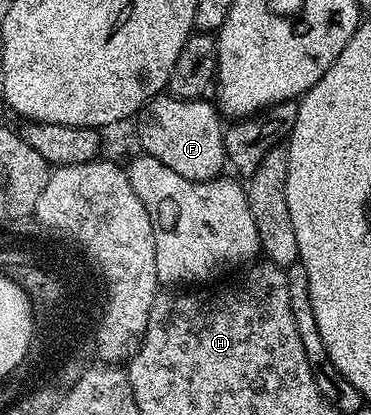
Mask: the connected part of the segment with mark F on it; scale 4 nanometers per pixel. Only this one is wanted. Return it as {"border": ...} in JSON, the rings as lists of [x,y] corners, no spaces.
{"border":[[[162,93],[141,108],[135,122],[142,152],[179,173],[179,177],[202,183],[218,178],[224,172],[221,170],[226,170],[223,119],[208,98],[178,99],[175,95]]]}

